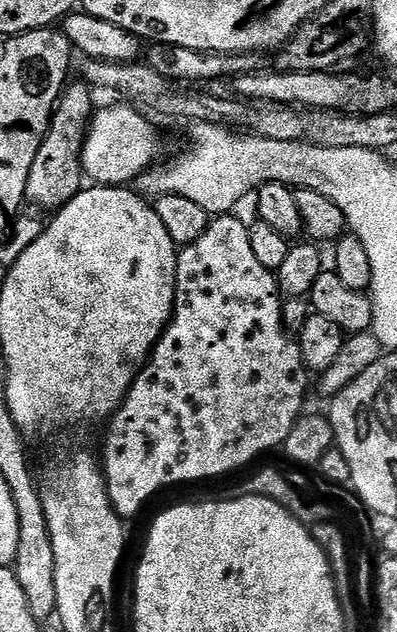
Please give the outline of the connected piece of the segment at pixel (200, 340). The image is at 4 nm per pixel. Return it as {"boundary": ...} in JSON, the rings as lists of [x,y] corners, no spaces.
{"boundary":[[[226,213],[210,218],[205,230],[193,242],[184,244],[180,248],[177,256],[177,292],[173,302],[173,315],[161,334],[161,339],[153,346],[153,353],[137,375],[137,380],[125,394],[121,407],[116,415],[108,420],[109,432],[105,435],[103,474],[105,483],[109,486],[109,499],[113,503],[113,510],[122,517],[139,514],[141,506],[156,491],[161,491],[164,487],[173,487],[176,483],[197,483],[200,479],[217,479],[220,475],[229,475],[232,471],[247,466],[252,459],[259,458],[264,451],[273,451],[276,447],[278,450],[285,444],[291,429],[306,410],[305,390],[309,387],[311,375],[305,369],[305,362],[301,350],[297,347],[296,338],[281,324],[283,299],[279,294],[276,274],[268,271],[256,259],[255,252],[251,249],[251,237],[246,220],[236,219],[235,216],[236,214]]]}

